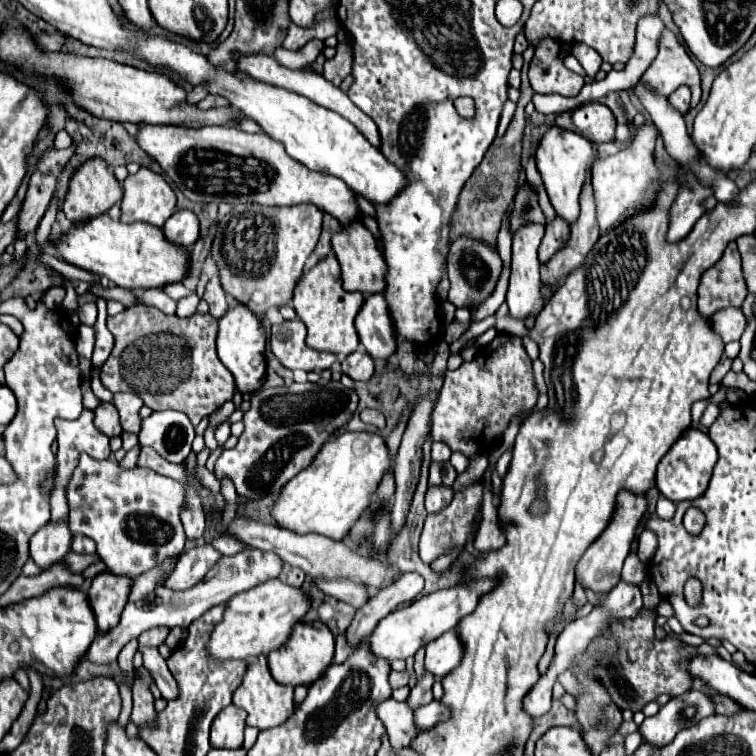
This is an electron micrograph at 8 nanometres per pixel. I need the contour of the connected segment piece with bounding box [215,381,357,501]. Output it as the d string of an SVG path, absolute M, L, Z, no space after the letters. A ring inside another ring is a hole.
M337 381L293 383L289 387L259 389L251 393L251 407L243 415L245 431L233 449L225 449L215 463L215 477L231 479L239 499L259 501L277 495L299 471L307 469L331 435L349 423L357 409L353 389Z

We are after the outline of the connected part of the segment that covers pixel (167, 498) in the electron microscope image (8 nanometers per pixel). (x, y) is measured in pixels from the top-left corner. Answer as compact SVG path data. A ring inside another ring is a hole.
M83 453L69 479L67 501L71 533L91 537L97 543L97 555L115 575L139 577L165 557L177 557L185 547L187 537L179 519L183 487L153 469L123 469L115 459L99 461Z

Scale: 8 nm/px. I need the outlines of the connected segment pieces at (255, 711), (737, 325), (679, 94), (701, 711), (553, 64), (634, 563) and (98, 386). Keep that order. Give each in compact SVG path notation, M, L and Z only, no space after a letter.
M259 655L253 663L247 665L243 681L233 693L233 703L247 711L247 725L253 725L263 731L281 725L293 713L293 689L295 689L293 685L275 683L267 667L267 657Z
M723 309L723 311L717 311L709 319L709 323L711 323L711 329L723 339L723 343L729 343L729 341L739 341L747 325L747 319L741 309Z
M685 85L679 87L675 93L671 93L669 105L675 107L681 115L685 115L689 111L689 107L691 107L691 91Z
M687 691L663 705L657 715L647 717L639 725L639 733L643 737L643 743L665 747L679 731L695 725L695 721L701 721L703 717L709 717L713 713L715 709L707 695L703 695L701 691Z
M543 41L535 49L529 65L529 81L535 93L559 93L563 97L575 97L583 87L583 77L569 71L559 59L561 45L557 41Z
M631 551L624 562L621 579L627 583L640 585L643 577L645 577L645 565L637 557L637 552Z
M93 369L91 375L91 388L93 393L97 396L100 401L112 402L113 394L107 390L101 383L100 370Z

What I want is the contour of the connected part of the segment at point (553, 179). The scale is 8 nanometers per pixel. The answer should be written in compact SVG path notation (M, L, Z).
M551 127L543 139L541 145L537 147L537 169L541 173L543 185L547 189L547 195L551 199L551 205L555 207L557 215L565 219L569 225L573 225L579 217L579 195L581 189L587 181L589 171L593 169L597 161L597 151L593 149L591 141L577 135L577 133L567 133L559 131L559 127Z

